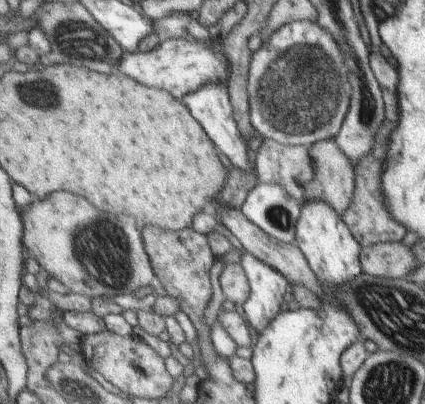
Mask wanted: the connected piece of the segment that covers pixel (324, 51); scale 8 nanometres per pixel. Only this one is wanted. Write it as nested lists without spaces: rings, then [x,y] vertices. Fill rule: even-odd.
[[[296,21],[271,34],[260,50],[254,51],[249,66],[249,101],[251,123],[264,139],[272,139],[283,145],[310,147],[323,140],[332,140],[344,123],[349,108],[349,68],[345,65],[340,44],[318,22]]]

